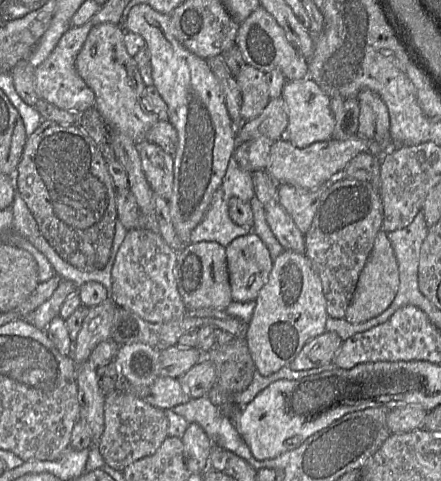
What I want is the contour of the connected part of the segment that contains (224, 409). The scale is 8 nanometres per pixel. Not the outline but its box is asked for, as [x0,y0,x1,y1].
[205,338,337,424]

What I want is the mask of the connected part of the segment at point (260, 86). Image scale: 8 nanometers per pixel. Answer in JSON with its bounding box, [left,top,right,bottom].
[234,63,271,122]

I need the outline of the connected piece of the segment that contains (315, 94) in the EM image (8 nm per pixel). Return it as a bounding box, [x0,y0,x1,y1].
[282,77,335,148]

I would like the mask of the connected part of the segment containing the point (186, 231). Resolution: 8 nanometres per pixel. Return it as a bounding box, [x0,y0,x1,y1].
[124,3,236,245]

